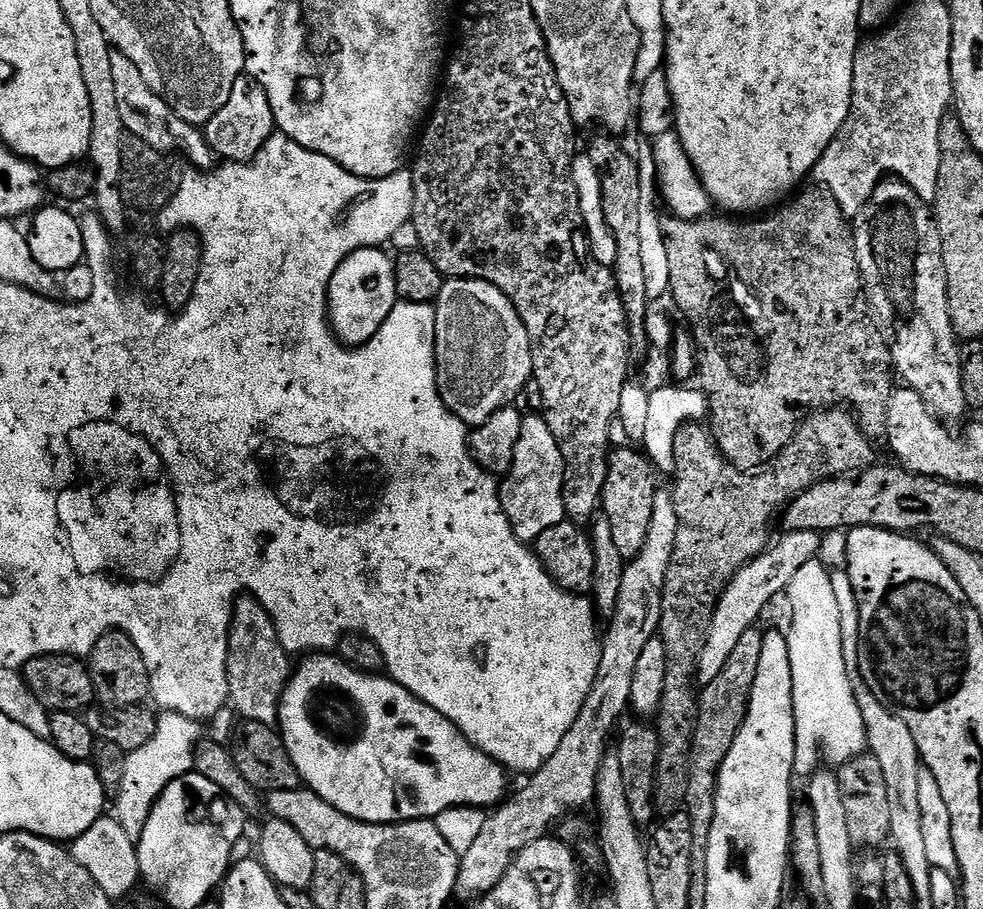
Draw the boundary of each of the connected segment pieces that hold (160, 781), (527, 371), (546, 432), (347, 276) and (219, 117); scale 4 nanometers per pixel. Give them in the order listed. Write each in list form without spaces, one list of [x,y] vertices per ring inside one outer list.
[[[161,711],[156,721],[154,736],[146,746],[138,746],[138,750],[127,753],[126,770],[122,774],[122,782],[116,796],[116,812],[114,818],[130,834],[132,840],[139,840],[146,826],[146,818],[150,818],[150,810],[154,802],[180,776],[195,769],[194,749],[201,739],[202,728],[195,720],[182,714]]]
[[[445,279],[442,290],[435,298],[434,311],[436,314],[436,385],[438,386],[438,394],[442,398],[445,406],[447,406],[463,424],[475,426],[486,422],[486,418],[490,418],[490,414],[494,414],[499,408],[509,407],[509,405],[515,401],[516,396],[519,395],[528,382],[533,379],[532,343],[526,334],[526,326],[522,322],[518,310],[514,310],[510,298],[506,298],[506,294],[502,294],[502,290],[498,290],[498,286],[494,286],[485,280]]]
[[[543,415],[525,416],[522,422],[522,434],[518,434],[518,446],[514,446],[514,462],[508,475],[499,481],[502,510],[519,540],[535,542],[537,538],[550,530],[550,526],[558,526],[566,517],[562,490],[564,489],[564,459],[562,450],[558,450],[558,442],[554,442],[554,434],[550,434],[550,426]]]
[[[363,248],[347,256],[328,283],[330,327],[345,346],[359,346],[374,338],[397,304],[396,266],[393,257],[380,248]]]
[[[247,74],[238,77],[234,82],[234,90],[230,90],[226,106],[222,106],[222,110],[218,110],[218,114],[214,114],[214,118],[210,118],[203,125],[202,131],[204,141],[221,161],[247,164],[277,131],[276,119],[270,110],[266,90],[262,90],[260,83]]]

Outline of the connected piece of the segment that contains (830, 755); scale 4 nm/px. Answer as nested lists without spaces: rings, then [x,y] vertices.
[[[819,559],[806,562],[798,574],[788,583],[786,597],[792,603],[792,625],[786,628],[788,645],[790,646],[790,666],[794,682],[794,698],[798,705],[798,724],[802,736],[808,740],[817,740],[824,747],[824,756],[839,766],[853,760],[865,751],[868,743],[868,732],[864,729],[862,714],[858,710],[858,702],[854,702],[854,690],[850,690],[850,678],[846,678],[846,662],[842,662],[842,625],[838,622],[838,601],[834,599],[832,572],[820,565]]]

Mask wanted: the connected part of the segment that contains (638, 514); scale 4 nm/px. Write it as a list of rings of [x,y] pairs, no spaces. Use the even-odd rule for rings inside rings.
[[[616,446],[608,458],[608,473],[602,501],[602,516],[610,522],[610,534],[618,545],[618,554],[625,558],[637,556],[646,546],[646,534],[650,534],[650,518],[654,509],[654,494],[658,487],[652,464],[632,446]]]

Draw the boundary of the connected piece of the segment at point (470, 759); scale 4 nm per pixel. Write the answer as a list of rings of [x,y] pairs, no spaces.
[[[312,654],[301,660],[304,661],[297,668],[295,665],[294,671],[289,675],[288,684],[280,699],[278,731],[284,737],[284,745],[298,770],[301,781],[326,802],[330,802],[330,806],[342,810],[342,814],[346,814],[350,818],[361,820],[367,824],[401,824],[403,820],[432,820],[440,816],[442,810],[451,808],[488,810],[499,805],[505,799],[506,793],[509,791],[509,789],[507,790],[509,773],[503,763],[490,758],[482,750],[478,750],[476,745],[471,744],[454,726],[454,722],[450,722],[442,714],[438,714],[438,710],[426,706],[426,702],[422,702],[414,694],[410,694],[410,690],[398,686],[398,682],[394,682],[387,675],[359,672],[357,668],[350,666],[336,654]]]

